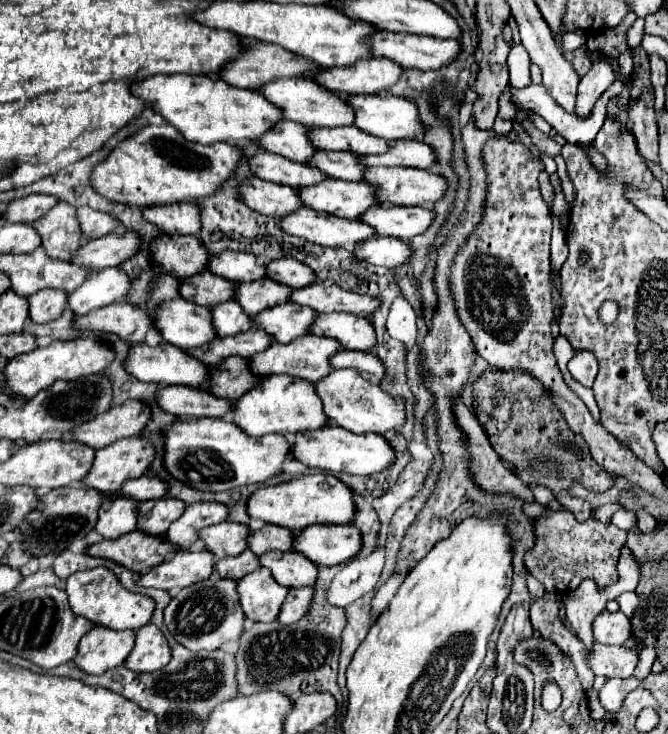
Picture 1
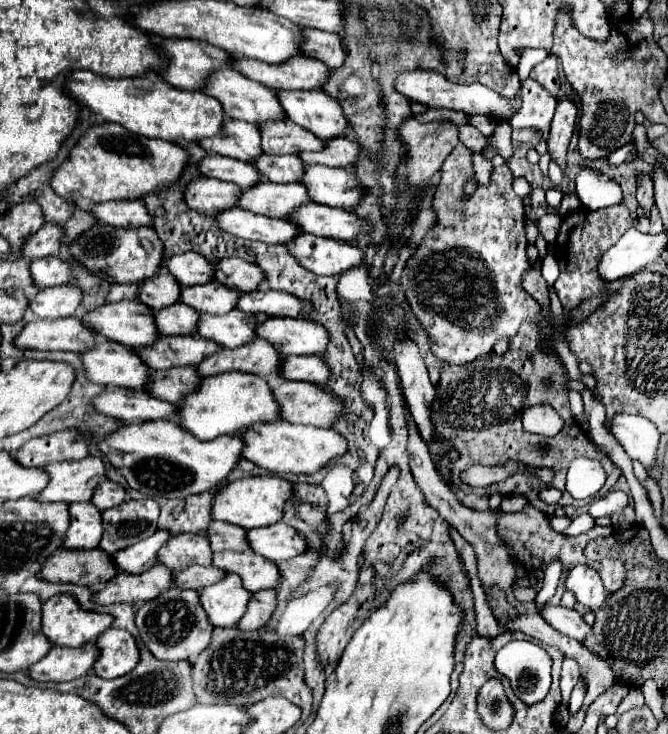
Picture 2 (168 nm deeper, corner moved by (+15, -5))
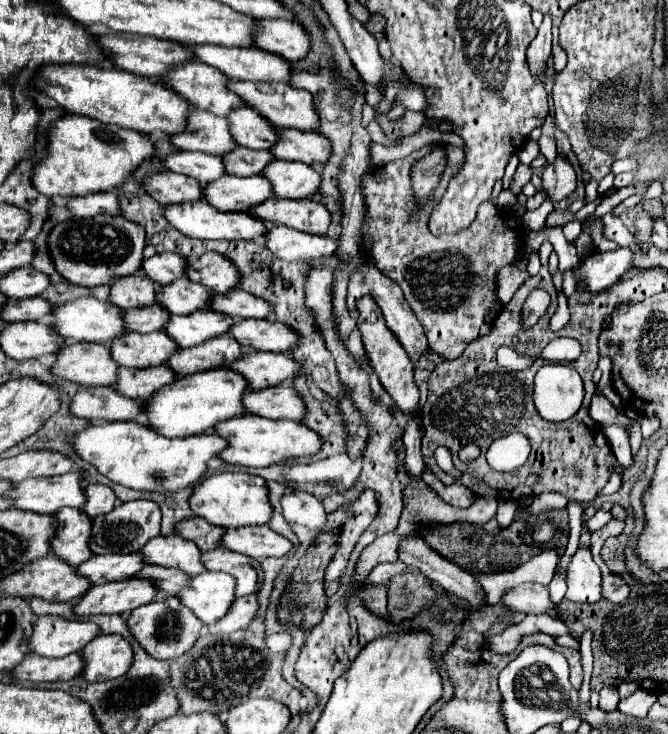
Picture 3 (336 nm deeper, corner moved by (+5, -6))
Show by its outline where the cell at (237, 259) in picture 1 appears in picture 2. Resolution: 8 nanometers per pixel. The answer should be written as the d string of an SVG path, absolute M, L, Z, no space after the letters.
M193 251L165 257L165 263L161 263L161 269L169 271L181 287L203 285L213 279L213 265L205 257Z

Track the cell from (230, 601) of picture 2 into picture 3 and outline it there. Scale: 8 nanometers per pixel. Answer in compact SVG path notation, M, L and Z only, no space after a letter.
M201 572L191 586L177 594L205 624L219 622L235 602L235 576L225 572Z

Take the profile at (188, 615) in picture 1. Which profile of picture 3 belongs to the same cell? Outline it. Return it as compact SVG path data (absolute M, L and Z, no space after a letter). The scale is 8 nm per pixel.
M163 596L151 604L135 608L127 618L129 630L141 642L141 646L157 660L175 660L175 656L187 654L199 640L203 622L191 612L191 608L183 606L177 596Z

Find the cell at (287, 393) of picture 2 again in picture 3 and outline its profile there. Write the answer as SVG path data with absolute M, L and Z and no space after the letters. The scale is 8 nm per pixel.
M279 384L279 388L251 392L251 396L247 396L247 404L247 408L251 408L251 414L273 420L287 418L301 422L307 414L307 404L303 396L289 384Z

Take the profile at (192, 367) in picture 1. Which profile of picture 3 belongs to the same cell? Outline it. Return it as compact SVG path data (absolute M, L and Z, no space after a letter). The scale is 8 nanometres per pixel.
M67 344L59 350L53 372L81 386L113 386L119 378L119 364L111 356L109 344Z

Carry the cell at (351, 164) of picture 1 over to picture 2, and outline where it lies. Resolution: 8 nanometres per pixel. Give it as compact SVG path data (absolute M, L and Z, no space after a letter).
M261 155L257 163L253 163L261 177L275 183L291 183L297 181L303 173L303 161L297 155Z

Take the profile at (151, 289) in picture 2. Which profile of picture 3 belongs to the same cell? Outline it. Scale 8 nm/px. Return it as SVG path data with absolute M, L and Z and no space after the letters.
M127 276L127 280L115 280L111 286L111 302L125 310L153 306L155 300L157 288L149 276Z

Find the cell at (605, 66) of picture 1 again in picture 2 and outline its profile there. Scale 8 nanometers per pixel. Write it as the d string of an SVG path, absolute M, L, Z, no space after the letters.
M561 99L557 103L557 111L551 121L551 131L547 137L547 153L561 169L565 169L567 163L567 147L571 141L575 119L577 119L577 105L569 99Z

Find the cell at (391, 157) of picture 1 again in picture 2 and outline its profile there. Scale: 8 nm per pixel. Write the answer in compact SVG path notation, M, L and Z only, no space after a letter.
M337 137L337 139L325 141L325 151L305 153L305 155L297 155L297 157L307 165L317 163L317 165L327 165L327 167L353 169L359 151L361 151L361 147L357 141L347 139L347 137Z

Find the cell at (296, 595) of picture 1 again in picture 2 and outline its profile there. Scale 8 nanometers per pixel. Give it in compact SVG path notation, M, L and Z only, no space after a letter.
M273 589L253 593L253 599L249 601L245 615L241 617L241 623L237 623L237 629L241 629L241 631L261 629L265 625L265 621L269 619L269 615L273 613L273 609L275 609L275 591Z

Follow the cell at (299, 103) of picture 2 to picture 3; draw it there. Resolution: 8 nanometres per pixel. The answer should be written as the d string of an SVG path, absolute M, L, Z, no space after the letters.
M231 80L231 90L239 92L247 104L257 108L263 116L267 116L277 128L297 128L297 130L319 130L321 118L315 108L313 94L307 90L293 88L289 84L271 84L271 82L235 82Z

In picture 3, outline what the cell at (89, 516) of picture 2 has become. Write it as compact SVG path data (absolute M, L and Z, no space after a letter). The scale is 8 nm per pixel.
M63 508L57 512L59 532L53 540L53 554L61 556L67 564L83 564L93 552L89 548L91 540L91 518L79 508Z

